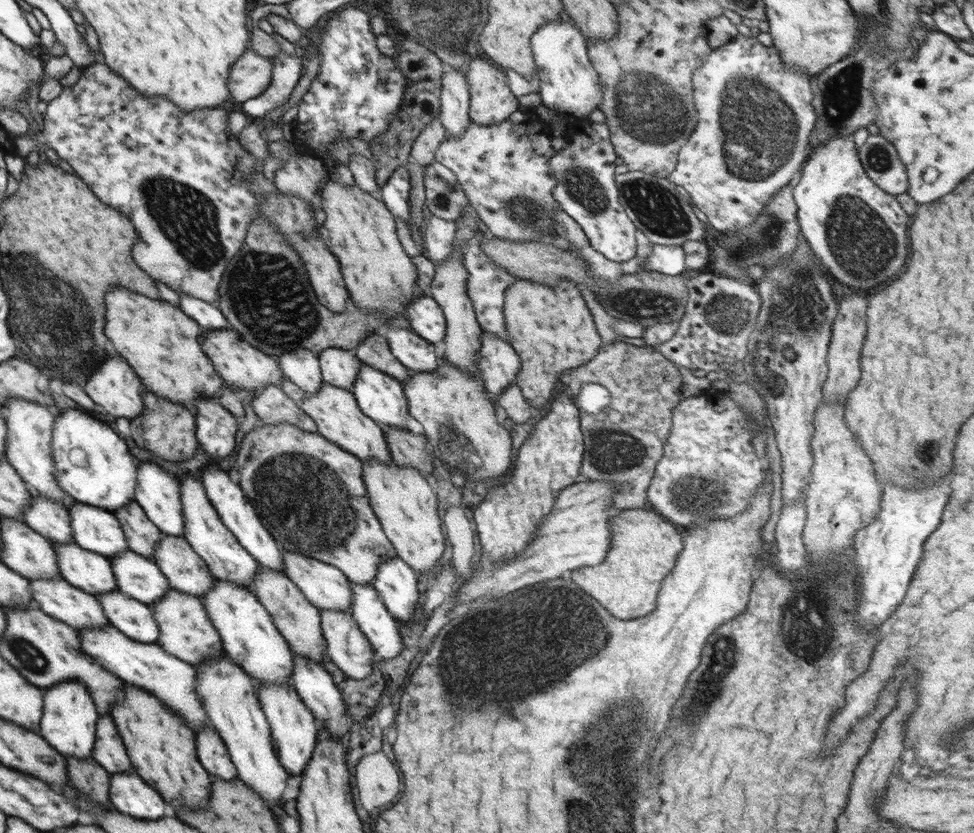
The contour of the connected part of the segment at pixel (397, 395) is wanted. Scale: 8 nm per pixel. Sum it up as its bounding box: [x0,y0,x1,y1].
[351,361,409,430]

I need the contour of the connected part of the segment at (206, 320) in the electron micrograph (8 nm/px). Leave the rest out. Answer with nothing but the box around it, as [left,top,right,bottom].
[179,294,230,331]

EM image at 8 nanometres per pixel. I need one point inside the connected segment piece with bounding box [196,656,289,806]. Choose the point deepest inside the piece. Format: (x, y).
(229, 693)

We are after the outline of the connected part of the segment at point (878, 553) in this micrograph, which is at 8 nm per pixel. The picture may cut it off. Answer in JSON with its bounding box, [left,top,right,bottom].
[854,480,950,631]

